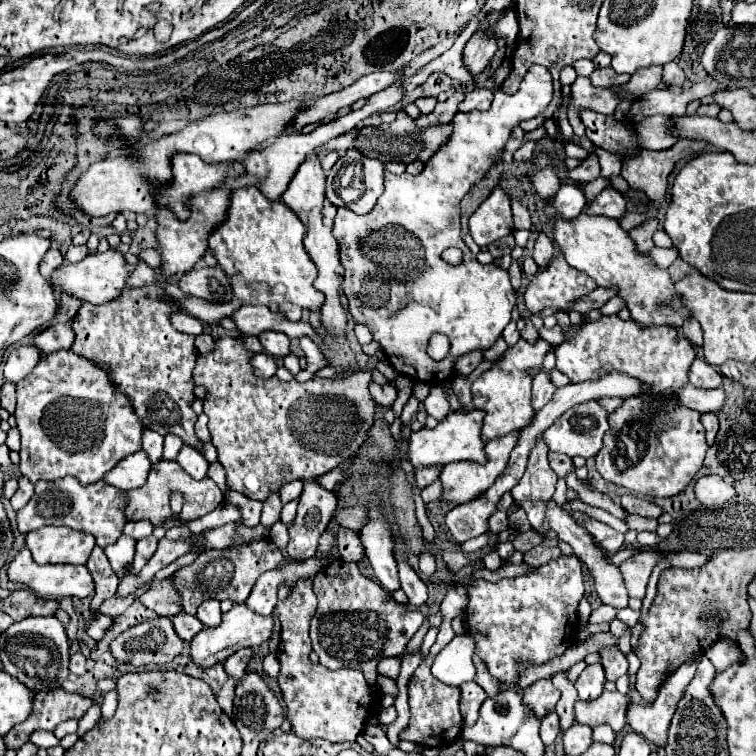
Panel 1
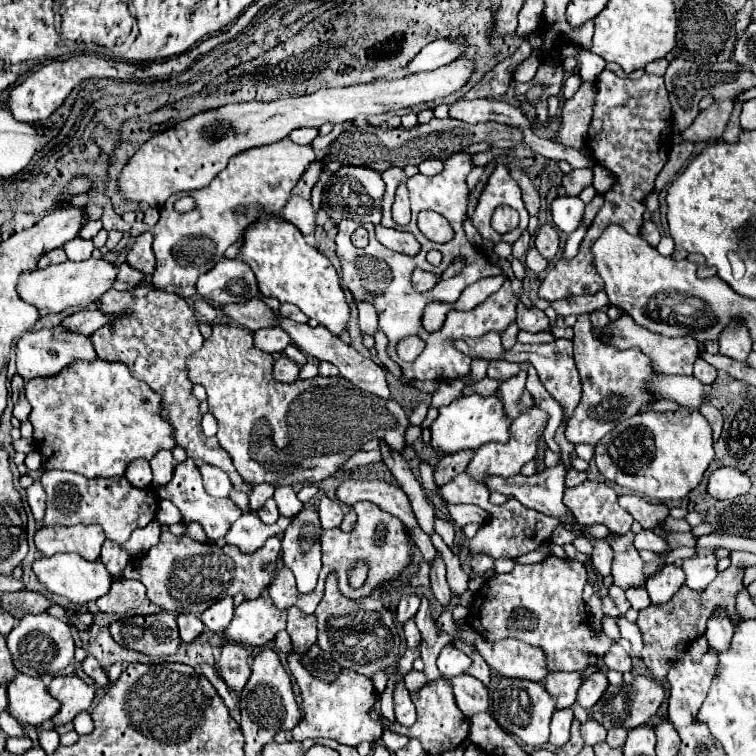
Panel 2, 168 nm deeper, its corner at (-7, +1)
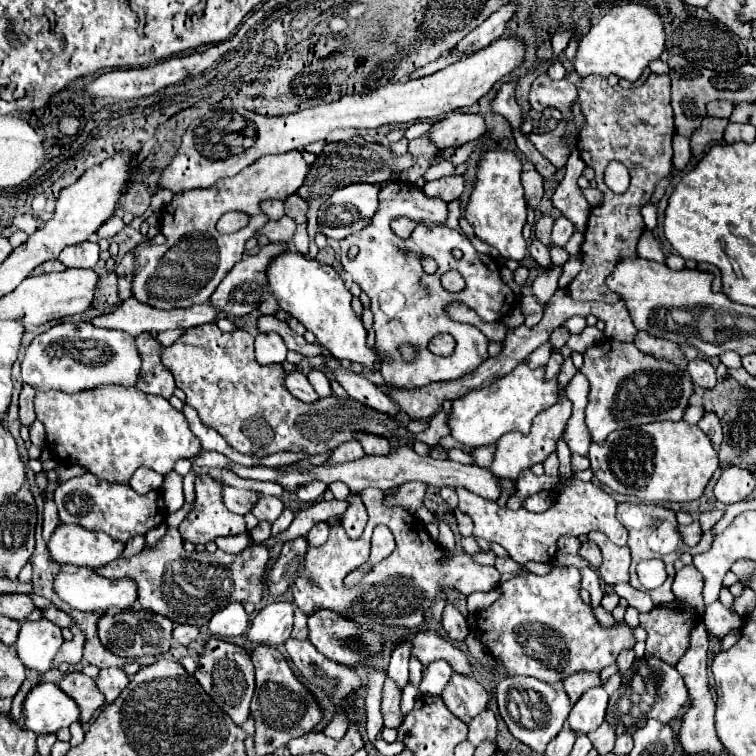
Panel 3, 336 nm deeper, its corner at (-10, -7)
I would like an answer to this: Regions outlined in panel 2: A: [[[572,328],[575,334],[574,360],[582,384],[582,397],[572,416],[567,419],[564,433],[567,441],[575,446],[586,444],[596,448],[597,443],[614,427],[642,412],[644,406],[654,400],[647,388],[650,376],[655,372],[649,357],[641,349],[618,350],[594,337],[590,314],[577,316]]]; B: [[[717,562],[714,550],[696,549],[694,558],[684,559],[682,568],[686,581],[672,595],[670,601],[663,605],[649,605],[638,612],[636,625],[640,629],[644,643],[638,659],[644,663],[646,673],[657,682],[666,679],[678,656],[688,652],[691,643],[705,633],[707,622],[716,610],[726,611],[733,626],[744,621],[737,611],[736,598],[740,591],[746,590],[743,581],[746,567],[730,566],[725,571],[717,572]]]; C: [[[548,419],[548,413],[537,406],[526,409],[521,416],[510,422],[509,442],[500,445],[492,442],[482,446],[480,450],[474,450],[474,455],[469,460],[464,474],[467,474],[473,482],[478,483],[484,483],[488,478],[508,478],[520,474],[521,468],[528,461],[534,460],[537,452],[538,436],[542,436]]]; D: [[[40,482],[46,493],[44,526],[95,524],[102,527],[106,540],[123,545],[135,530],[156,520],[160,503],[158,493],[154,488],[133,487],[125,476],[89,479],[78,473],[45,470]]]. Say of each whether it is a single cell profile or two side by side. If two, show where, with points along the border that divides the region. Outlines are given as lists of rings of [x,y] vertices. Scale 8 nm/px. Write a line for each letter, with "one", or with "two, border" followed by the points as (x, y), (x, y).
A: one
B: two, border (718, 572), (713, 580), (701, 590), (691, 588), (685, 584)
C: one
D: one

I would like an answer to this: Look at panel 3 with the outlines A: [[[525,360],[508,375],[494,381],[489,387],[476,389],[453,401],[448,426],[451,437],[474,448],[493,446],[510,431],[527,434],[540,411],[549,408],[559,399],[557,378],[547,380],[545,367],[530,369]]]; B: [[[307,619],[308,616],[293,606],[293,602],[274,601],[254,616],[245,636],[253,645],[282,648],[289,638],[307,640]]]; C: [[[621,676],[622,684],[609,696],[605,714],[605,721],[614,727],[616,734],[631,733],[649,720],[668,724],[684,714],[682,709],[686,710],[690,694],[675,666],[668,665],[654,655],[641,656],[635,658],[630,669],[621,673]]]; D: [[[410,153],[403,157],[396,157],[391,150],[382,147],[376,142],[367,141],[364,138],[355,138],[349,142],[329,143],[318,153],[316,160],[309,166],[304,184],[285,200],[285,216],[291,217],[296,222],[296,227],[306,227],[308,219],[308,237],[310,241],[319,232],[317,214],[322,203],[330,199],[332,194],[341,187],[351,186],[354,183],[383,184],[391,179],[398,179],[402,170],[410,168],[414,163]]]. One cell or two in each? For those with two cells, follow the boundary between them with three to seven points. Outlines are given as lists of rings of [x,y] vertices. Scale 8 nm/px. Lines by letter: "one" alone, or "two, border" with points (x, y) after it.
A: one
B: two, border (295, 607), (292, 617), (291, 637)
C: one
D: two, border (294, 194), (297, 194), (305, 201), (306, 218)

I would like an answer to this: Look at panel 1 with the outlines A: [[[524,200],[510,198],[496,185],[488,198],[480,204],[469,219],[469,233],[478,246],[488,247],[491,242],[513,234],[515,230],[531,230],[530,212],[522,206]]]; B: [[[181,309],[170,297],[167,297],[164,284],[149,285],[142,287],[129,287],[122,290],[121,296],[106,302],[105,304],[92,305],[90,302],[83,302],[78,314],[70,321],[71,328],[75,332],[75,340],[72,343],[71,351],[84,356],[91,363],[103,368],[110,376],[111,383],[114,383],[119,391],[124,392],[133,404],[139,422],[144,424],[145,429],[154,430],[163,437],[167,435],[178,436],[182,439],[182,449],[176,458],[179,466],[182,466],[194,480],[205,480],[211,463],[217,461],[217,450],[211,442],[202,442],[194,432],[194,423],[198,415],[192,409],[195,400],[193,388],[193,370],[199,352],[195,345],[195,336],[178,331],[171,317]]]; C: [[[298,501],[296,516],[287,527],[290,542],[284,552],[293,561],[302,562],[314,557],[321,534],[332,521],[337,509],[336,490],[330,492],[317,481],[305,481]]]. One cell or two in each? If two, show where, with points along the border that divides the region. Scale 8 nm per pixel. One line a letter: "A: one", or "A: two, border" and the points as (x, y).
A: two, border (511, 198), (510, 209), (515, 229)
B: two, border (183, 445), (186, 444), (194, 447), (210, 463)
C: one

